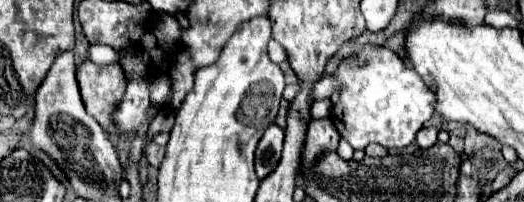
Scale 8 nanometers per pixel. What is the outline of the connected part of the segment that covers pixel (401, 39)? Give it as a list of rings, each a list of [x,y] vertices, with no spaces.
[[[407,26],[407,28],[403,28],[403,30],[399,30],[393,38],[389,38],[383,46],[385,48],[389,48],[389,50],[393,50],[399,58],[403,58],[405,60],[405,36],[407,36],[407,30],[409,30],[411,26]]]

